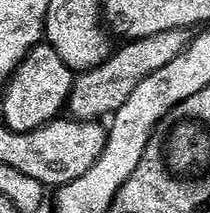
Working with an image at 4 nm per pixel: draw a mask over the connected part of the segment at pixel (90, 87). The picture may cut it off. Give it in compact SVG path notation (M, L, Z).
M183 29L168 31L162 35L150 35L141 41L130 41L115 50L115 53L89 73L81 73L75 78L72 95L68 100L67 112L77 121L99 121L111 118L134 95L140 83L150 79L156 71L162 71L168 63L174 63L187 51L190 37Z

